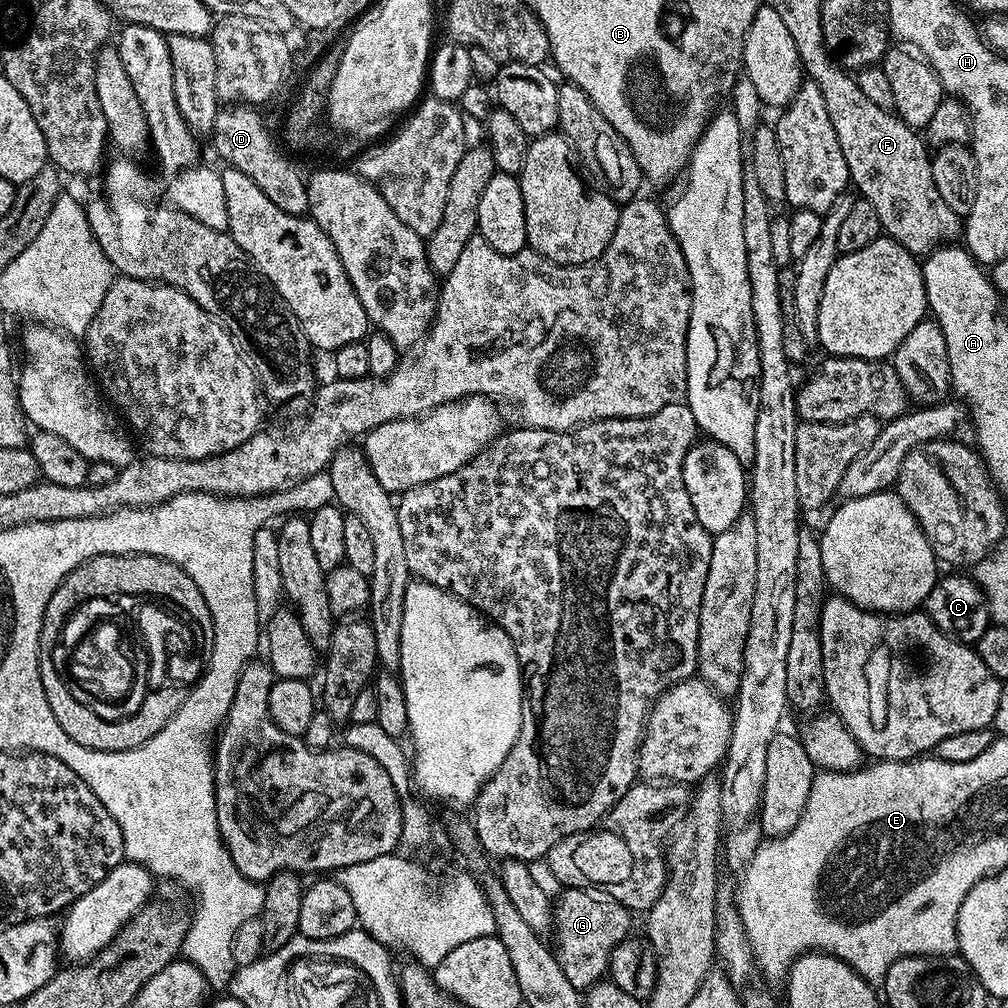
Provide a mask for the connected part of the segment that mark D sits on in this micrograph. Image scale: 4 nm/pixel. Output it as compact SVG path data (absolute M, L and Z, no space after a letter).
M247 104L221 107L220 111L216 113L216 121L210 133L212 144L216 147L217 154L225 160L223 163L242 170L242 174L246 174L250 178L250 182L254 182L254 186L258 186L258 190L262 190L262 194L266 194L266 198L270 198L270 202L274 202L274 206L278 206L278 210L286 210L286 214L303 216L308 212L308 185L305 177L303 175L300 177L299 170L280 153L281 145L278 140L278 145L276 145L271 130L264 125L263 118L256 112L259 111Z

